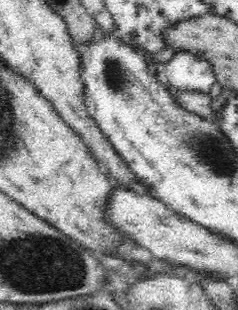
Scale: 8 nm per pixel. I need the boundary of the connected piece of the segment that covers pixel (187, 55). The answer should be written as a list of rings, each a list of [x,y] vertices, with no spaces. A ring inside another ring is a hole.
[[[188,51],[176,52],[165,66],[162,77],[174,90],[196,90],[208,94],[217,81],[212,64]]]

